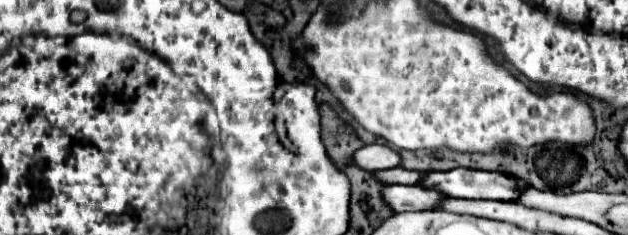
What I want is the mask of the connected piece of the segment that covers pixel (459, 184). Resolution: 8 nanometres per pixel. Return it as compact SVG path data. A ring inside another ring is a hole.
M453 169L445 173L431 171L425 175L421 185L463 199L515 201L515 197L519 197L519 189L509 187L509 177L479 169Z

